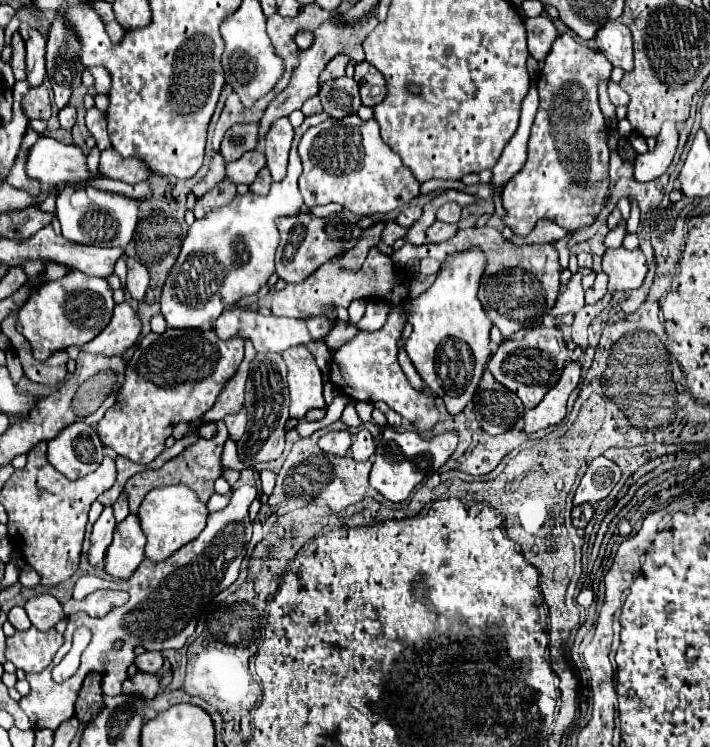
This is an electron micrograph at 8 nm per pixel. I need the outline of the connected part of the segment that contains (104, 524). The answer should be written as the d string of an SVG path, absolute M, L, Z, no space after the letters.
M104 507L102 515L98 517L98 521L94 523L92 535L90 535L90 549L88 549L88 563L92 567L100 565L104 561L104 553L108 549L108 545L112 543L112 533L114 533L114 513L112 507Z

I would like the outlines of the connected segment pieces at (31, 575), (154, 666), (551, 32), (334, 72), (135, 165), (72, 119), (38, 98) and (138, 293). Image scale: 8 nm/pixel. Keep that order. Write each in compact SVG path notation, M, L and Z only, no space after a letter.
M26 565L26 567L20 571L20 583L22 583L24 587L36 587L36 585L40 585L40 575L38 575L30 565Z
M152 651L136 655L136 659L134 659L136 669L142 673L156 673L162 667L162 663L164 663L162 653L152 653Z
M540 15L540 17L534 17L534 19L526 19L524 25L526 25L526 31L528 31L528 53L536 61L542 61L548 55L552 41L558 37L554 23L552 23L550 17Z
M336 55L336 57L326 65L326 69L322 71L320 83L330 81L330 79L336 79L336 77L342 77L342 75L344 75L344 69L346 69L346 65L348 65L348 61L350 61L348 55Z
M112 147L102 151L100 173L108 179L118 179L124 183L140 183L152 175L152 171L148 169L148 165L144 165L144 161L140 161L136 157L124 159Z
M66 105L64 109L60 109L60 125L62 125L62 129L72 129L72 125L76 123L76 109L74 107L70 107L70 105Z
M40 85L32 91L28 91L28 95L24 95L22 99L22 109L26 113L28 119L50 119L52 115L52 103L50 103L50 91Z
M128 259L126 291L132 295L132 299L142 303L146 289L148 289L148 269L142 263L138 263L136 259Z

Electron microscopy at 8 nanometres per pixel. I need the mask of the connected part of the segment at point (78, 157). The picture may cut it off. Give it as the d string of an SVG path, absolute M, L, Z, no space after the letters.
M42 137L28 153L26 171L42 185L80 185L94 175L88 169L86 153L76 145L64 145L52 137Z

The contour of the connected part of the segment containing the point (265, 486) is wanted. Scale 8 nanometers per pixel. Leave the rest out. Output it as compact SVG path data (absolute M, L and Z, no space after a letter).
M270 470L259 472L260 487L263 494L270 495L275 487L276 474Z

